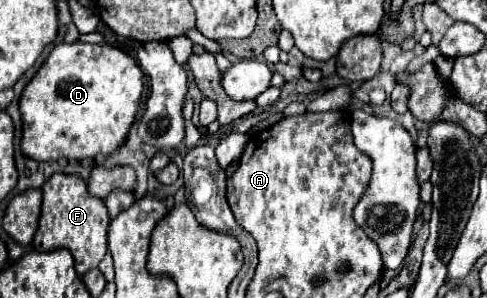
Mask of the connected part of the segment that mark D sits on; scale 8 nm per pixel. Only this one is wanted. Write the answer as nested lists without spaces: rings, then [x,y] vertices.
[[[83,41],[57,45],[21,93],[21,153],[35,161],[111,155],[123,145],[135,121],[141,93],[143,71],[121,49]]]

